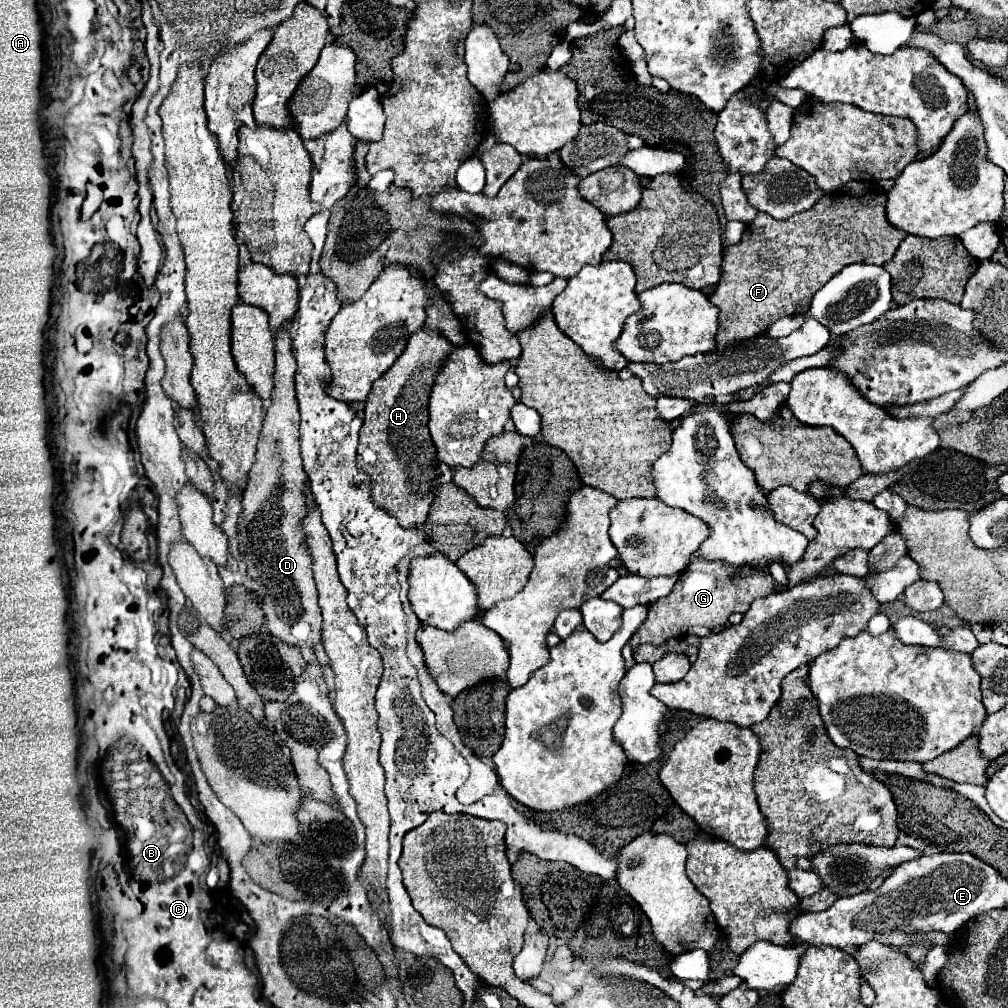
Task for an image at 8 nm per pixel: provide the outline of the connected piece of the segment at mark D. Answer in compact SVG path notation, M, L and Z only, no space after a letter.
M289 327L281 329L275 335L275 389L271 397L271 407L267 409L267 417L261 429L261 437L257 443L257 461L249 471L247 489L243 493L243 521L239 525L239 543L243 551L243 559L247 563L249 577L267 587L265 597L261 599L261 607L265 613L267 629L281 641L315 649L321 643L321 609L317 605L317 589L311 571L311 555L305 545L305 533L301 531L301 519L305 517L305 491L307 491L307 475L303 471L301 455L299 455L299 403L295 397L295 357L291 351L291 335Z

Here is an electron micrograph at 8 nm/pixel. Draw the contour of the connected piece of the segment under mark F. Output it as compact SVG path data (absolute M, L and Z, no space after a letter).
M835 191L823 195L811 211L801 211L787 221L759 213L747 223L741 241L725 251L721 281L709 297L721 309L717 345L757 337L777 319L805 313L813 295L845 265L891 261L907 233L887 223L885 205L885 191L867 191L863 197Z

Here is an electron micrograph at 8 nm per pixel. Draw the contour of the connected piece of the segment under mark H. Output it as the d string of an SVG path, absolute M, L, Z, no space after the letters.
M421 329L413 333L401 357L379 381L375 381L367 397L357 453L361 457L369 447L377 453L377 463L369 467L359 459L359 467L369 475L373 503L393 515L403 529L417 529L427 521L429 507L441 483L437 449L427 427L427 403L435 375L451 349L455 349L455 345L435 331Z

